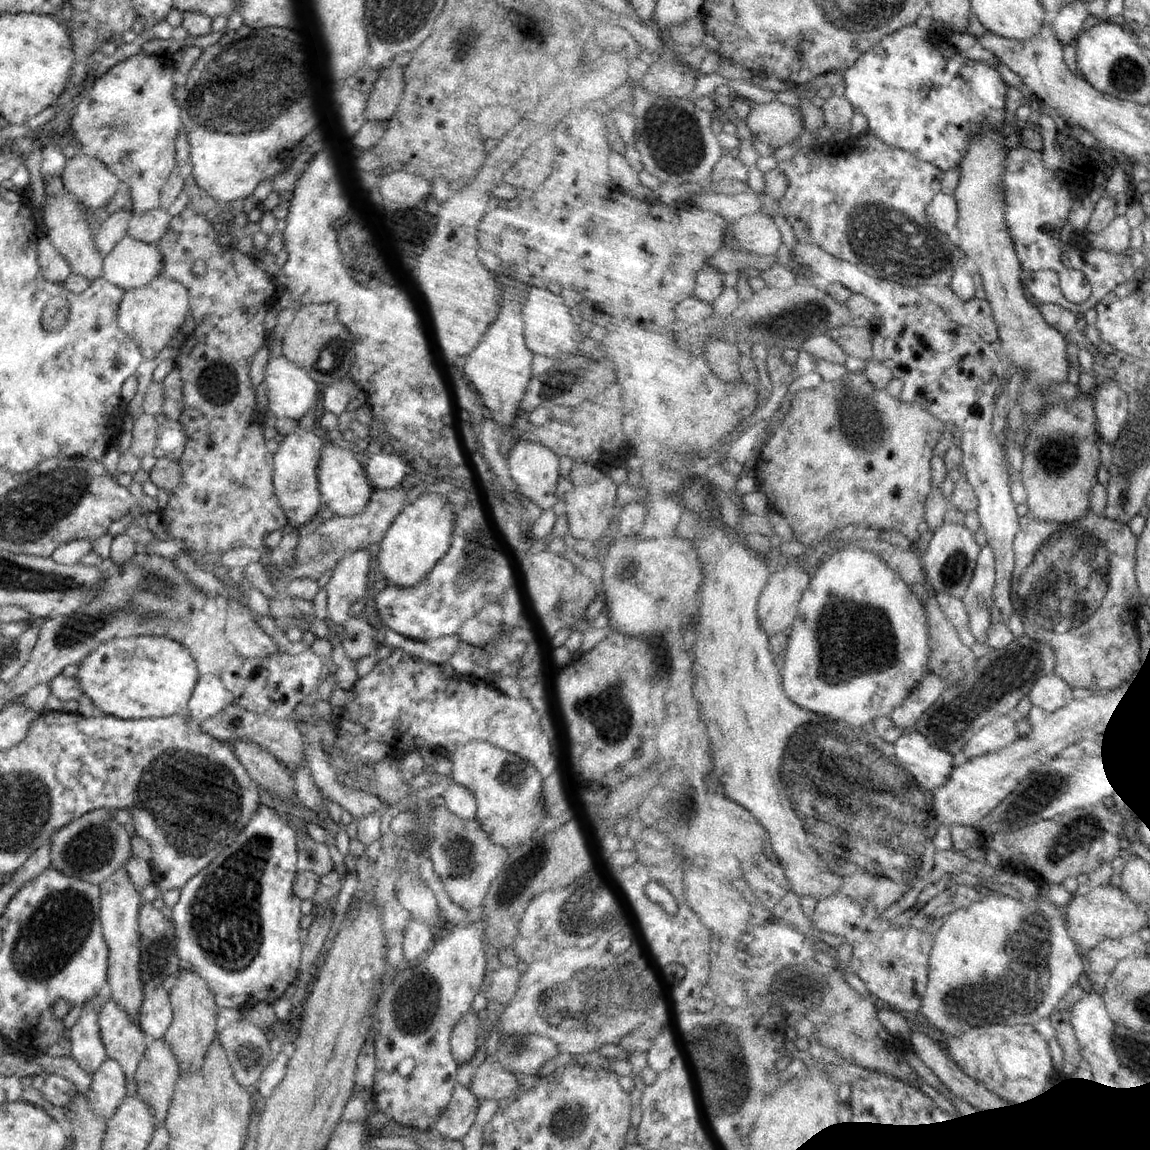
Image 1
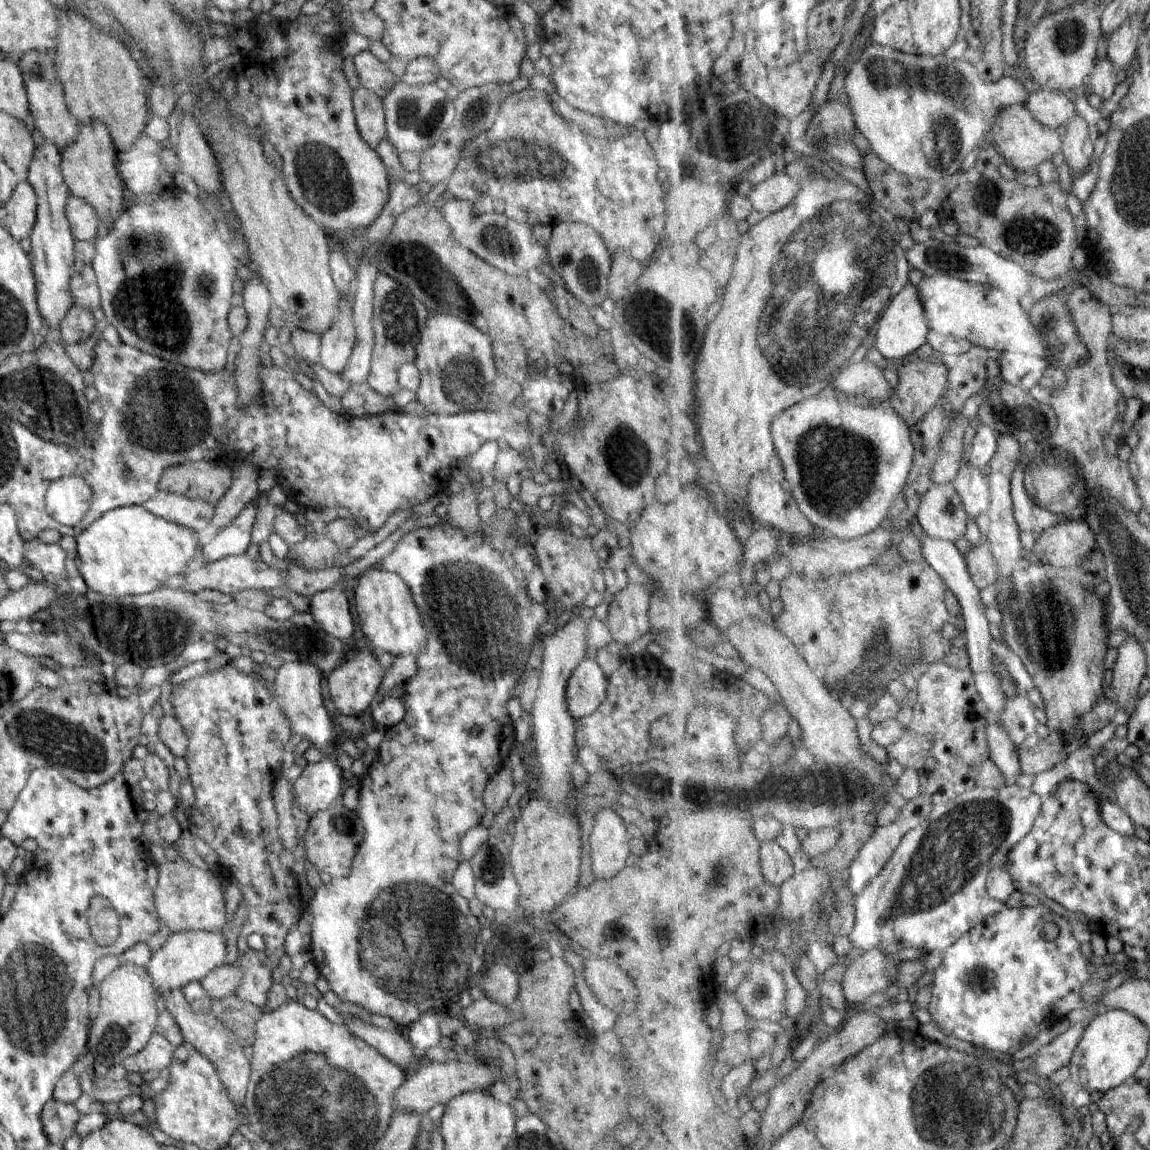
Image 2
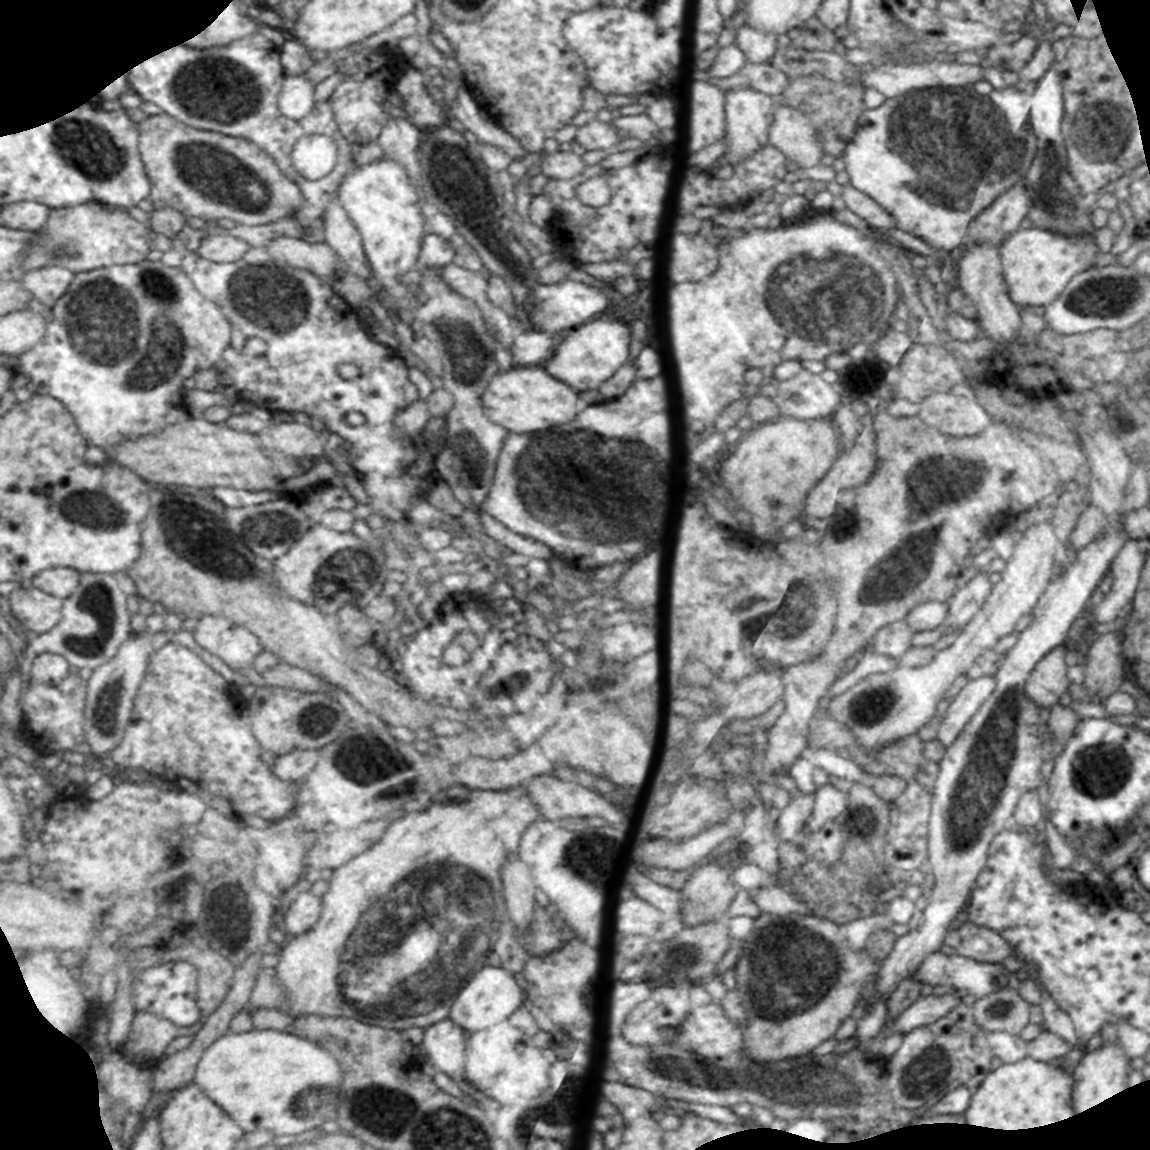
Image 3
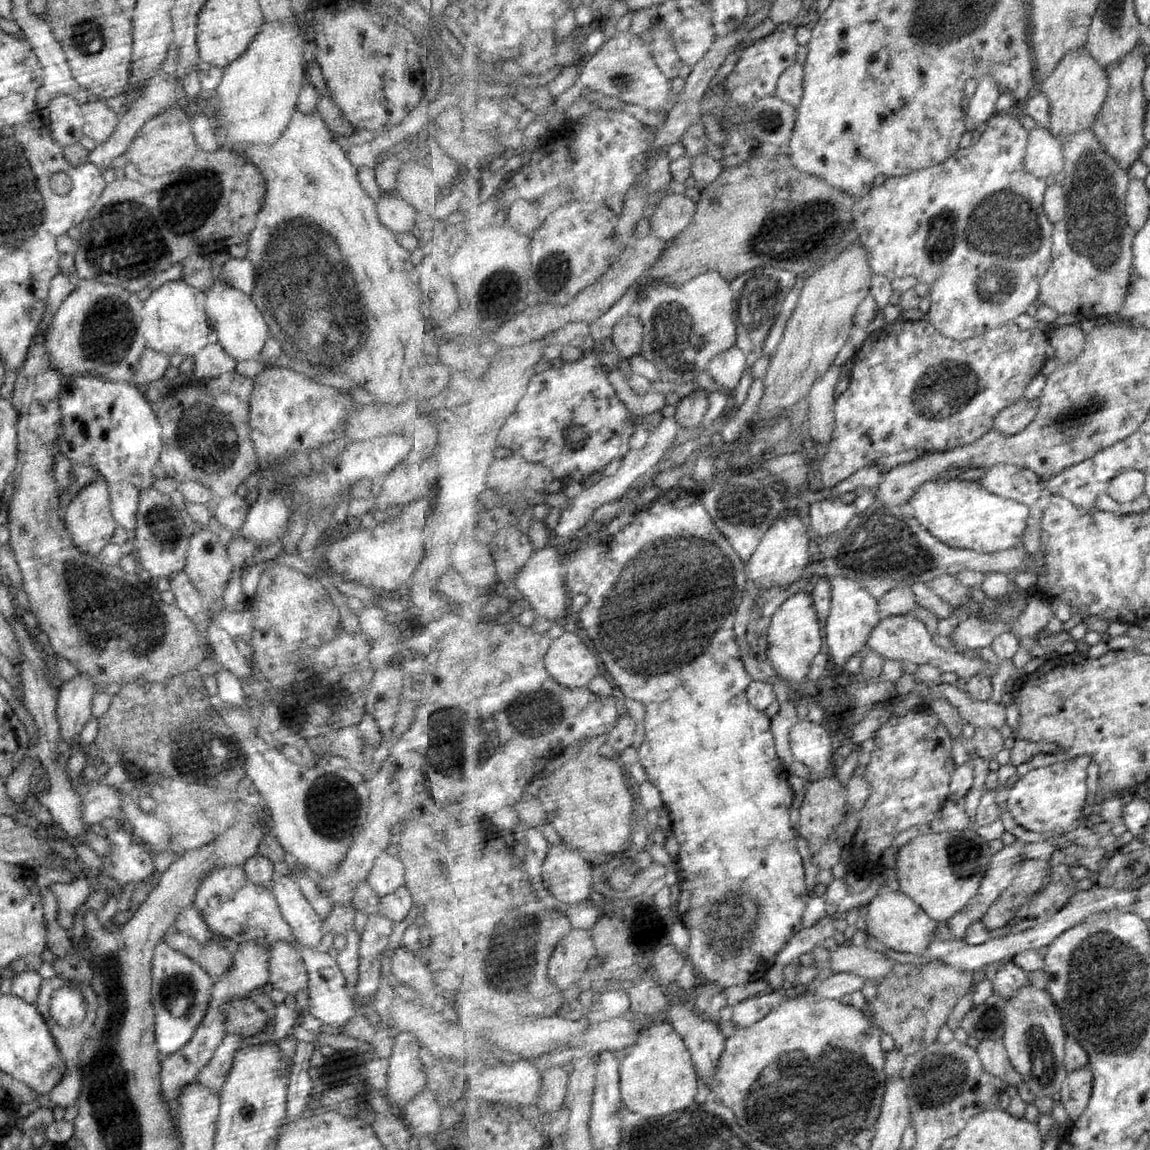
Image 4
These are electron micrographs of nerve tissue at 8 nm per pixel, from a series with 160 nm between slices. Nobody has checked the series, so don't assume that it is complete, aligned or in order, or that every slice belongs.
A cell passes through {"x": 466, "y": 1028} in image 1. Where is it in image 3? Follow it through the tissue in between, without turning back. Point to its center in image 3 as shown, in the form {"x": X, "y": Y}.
{"x": 58, "y": 580}

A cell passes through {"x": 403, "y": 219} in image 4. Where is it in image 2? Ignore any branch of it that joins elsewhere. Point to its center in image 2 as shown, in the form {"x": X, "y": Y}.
{"x": 777, "y": 192}

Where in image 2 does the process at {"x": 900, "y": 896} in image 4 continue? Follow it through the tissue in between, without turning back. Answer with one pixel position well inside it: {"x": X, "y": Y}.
{"x": 187, "y": 956}

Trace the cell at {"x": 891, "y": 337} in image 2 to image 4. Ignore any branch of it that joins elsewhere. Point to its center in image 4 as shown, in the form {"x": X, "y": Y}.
{"x": 237, "y": 325}

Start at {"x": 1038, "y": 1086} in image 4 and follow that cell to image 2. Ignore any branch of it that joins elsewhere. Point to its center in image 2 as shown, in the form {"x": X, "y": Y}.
{"x": 127, "y": 1013}

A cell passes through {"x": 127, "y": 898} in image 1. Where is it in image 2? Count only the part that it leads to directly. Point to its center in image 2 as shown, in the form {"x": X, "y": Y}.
{"x": 50, "y": 257}

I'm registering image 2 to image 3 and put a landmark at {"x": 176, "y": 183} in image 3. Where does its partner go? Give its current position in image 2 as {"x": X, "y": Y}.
{"x": 44, "y": 368}

